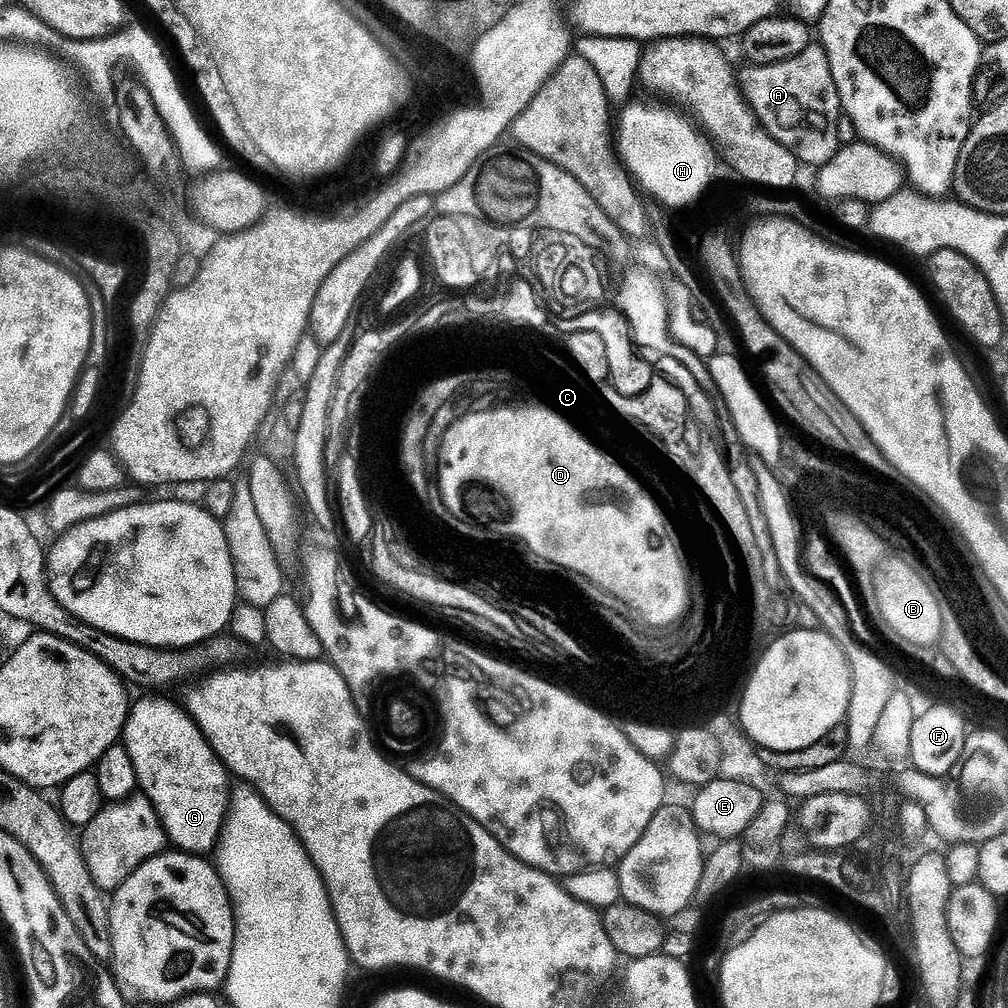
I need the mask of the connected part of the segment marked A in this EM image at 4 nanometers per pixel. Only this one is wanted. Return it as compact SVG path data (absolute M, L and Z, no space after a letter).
M810 46L789 60L777 64L753 64L738 76L740 93L760 124L782 146L789 148L801 165L830 163L842 147L840 91L830 70L830 58L823 46Z

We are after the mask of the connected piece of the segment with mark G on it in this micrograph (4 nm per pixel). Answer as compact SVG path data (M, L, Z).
M144 698L131 705L124 727L122 743L130 754L130 762L134 762L136 782L139 791L148 797L154 806L158 818L164 827L164 835L172 840L177 849L193 854L209 853L220 837L224 828L224 818L230 803L228 779L230 773L224 763L216 757L216 751L208 743L200 726L187 711L164 698Z

